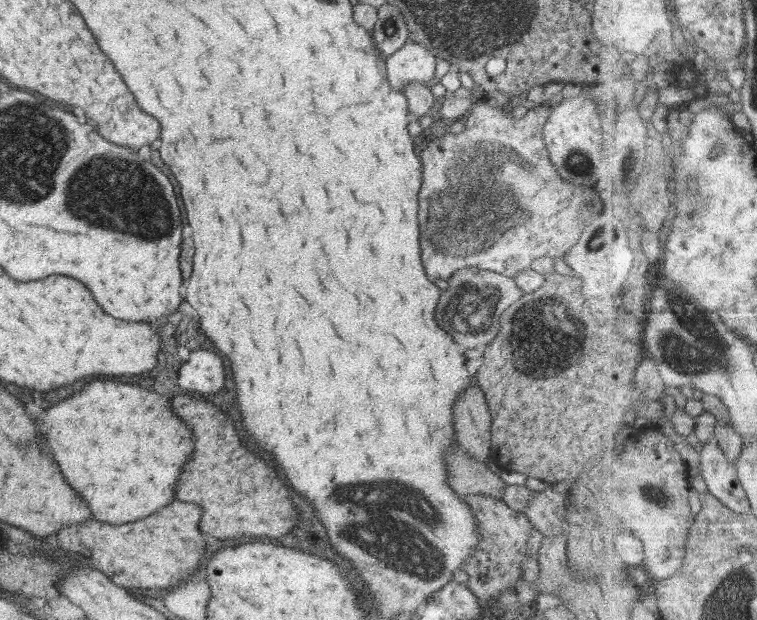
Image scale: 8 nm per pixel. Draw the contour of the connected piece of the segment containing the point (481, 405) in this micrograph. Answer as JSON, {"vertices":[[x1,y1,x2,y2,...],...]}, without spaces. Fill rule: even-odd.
{"vertices":[[476,378,470,383,470,388,466,388,458,396,452,412,457,443,466,449,471,457,487,464,488,458,492,459,491,412]]}

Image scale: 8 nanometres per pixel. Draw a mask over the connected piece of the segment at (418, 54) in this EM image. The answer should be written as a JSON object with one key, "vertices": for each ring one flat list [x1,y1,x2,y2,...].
{"vertices":[[407,40,394,54,385,59,387,81,390,86,404,91,409,82,433,82,438,56,425,46]]}

